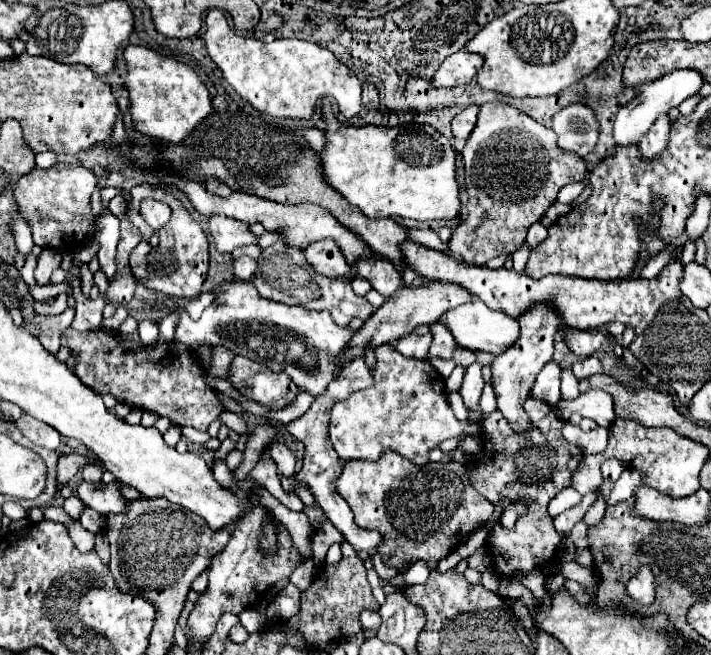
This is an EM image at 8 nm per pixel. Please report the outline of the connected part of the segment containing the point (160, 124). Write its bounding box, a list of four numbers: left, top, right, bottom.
[124,46,214,142]

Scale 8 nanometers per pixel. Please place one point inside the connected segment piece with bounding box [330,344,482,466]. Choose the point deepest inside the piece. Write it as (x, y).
(406, 410)

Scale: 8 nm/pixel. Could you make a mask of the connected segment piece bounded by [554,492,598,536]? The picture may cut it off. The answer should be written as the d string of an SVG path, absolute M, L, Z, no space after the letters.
M592 492L592 494L586 494L576 508L570 508L570 510L562 512L560 516L556 516L556 518L554 518L554 528L556 528L556 532L558 532L560 536L568 536L570 530L572 530L572 526L586 514L586 510L590 508L590 504L592 504L596 498L598 498L598 496L596 496L594 492Z

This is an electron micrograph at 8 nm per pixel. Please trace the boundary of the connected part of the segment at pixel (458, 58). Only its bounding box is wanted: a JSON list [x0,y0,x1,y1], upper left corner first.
[432,50,484,88]

